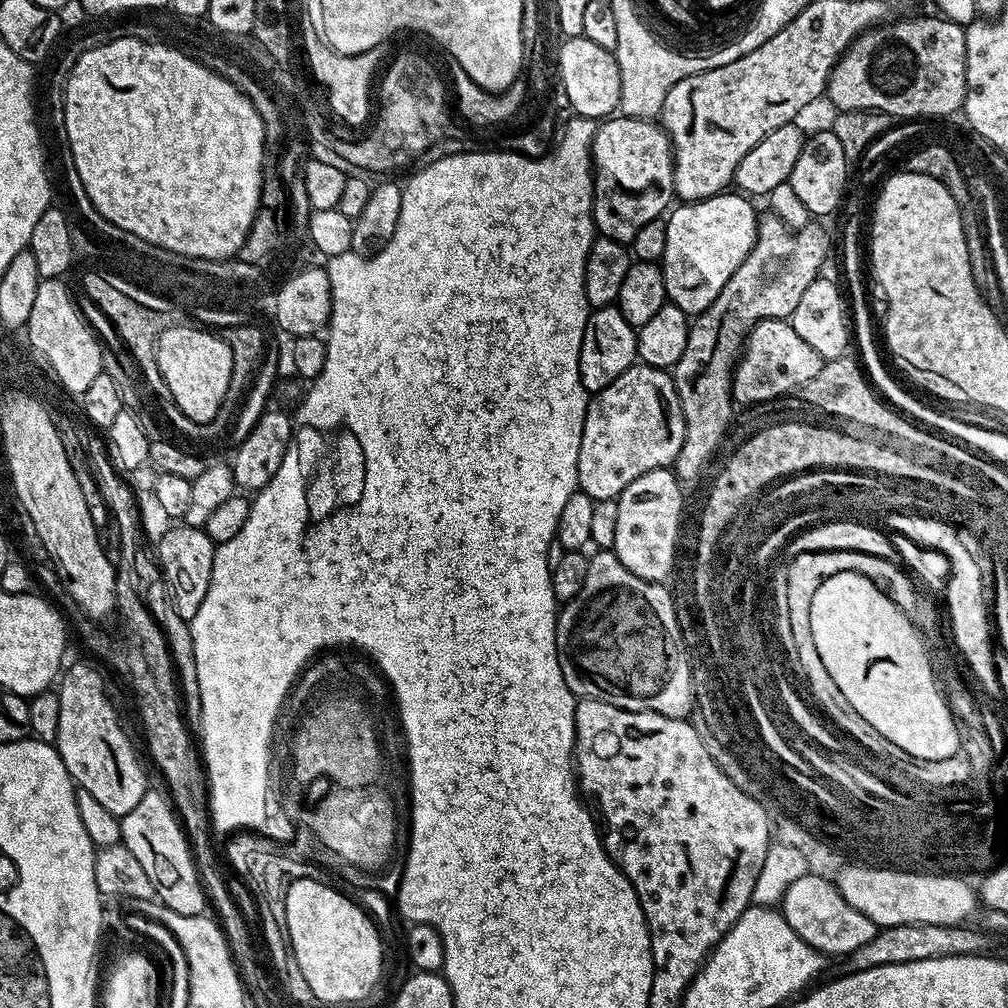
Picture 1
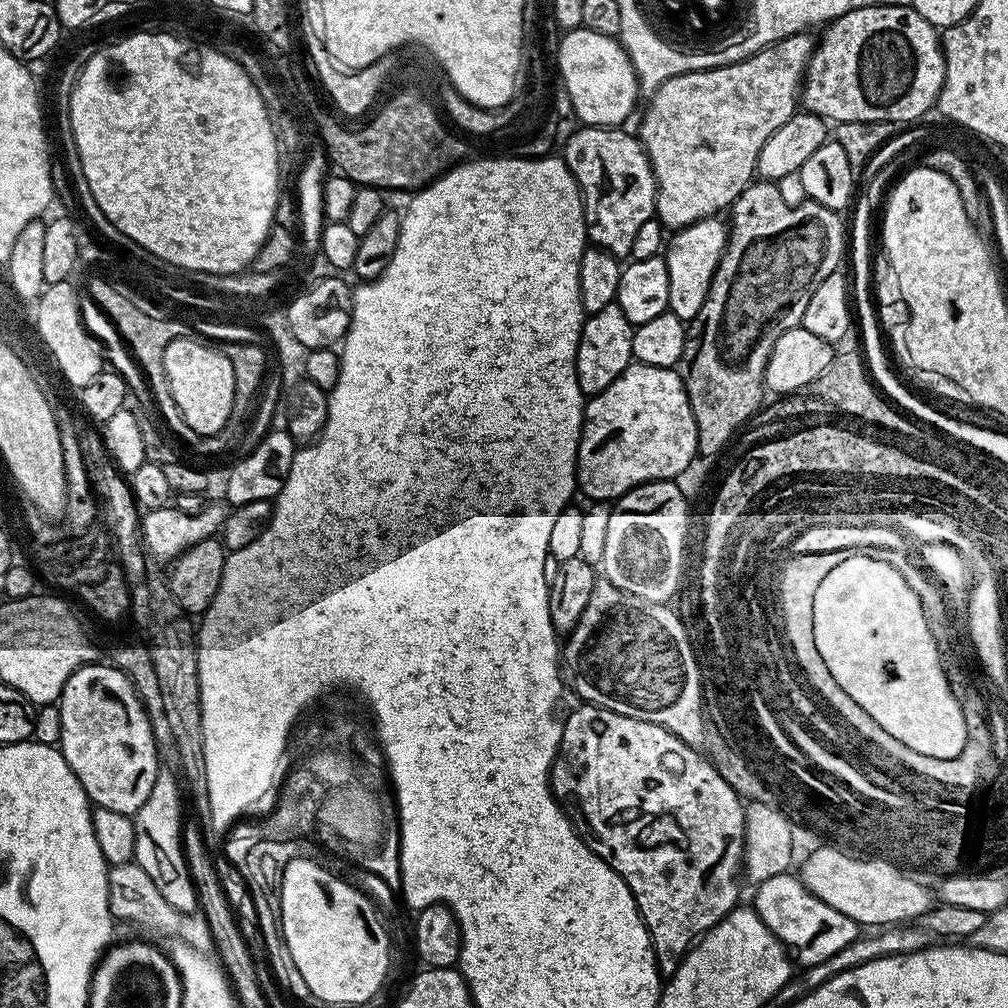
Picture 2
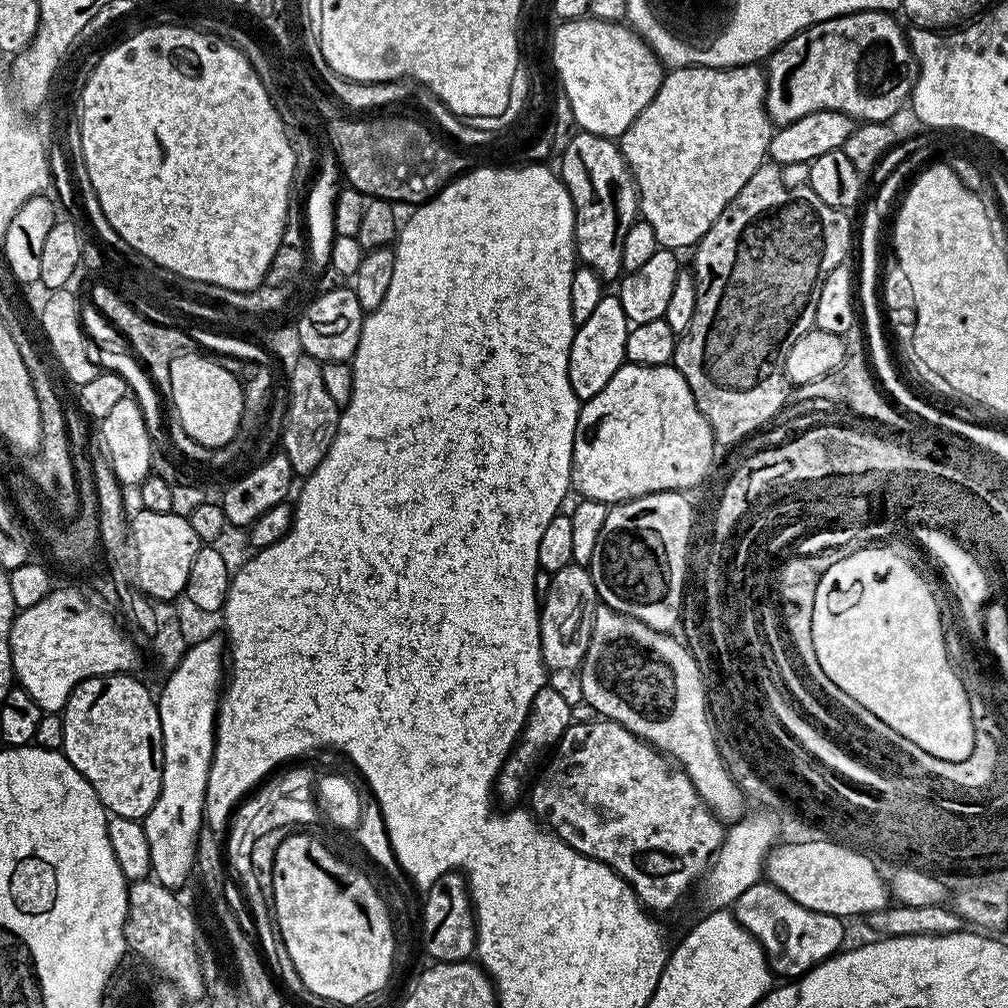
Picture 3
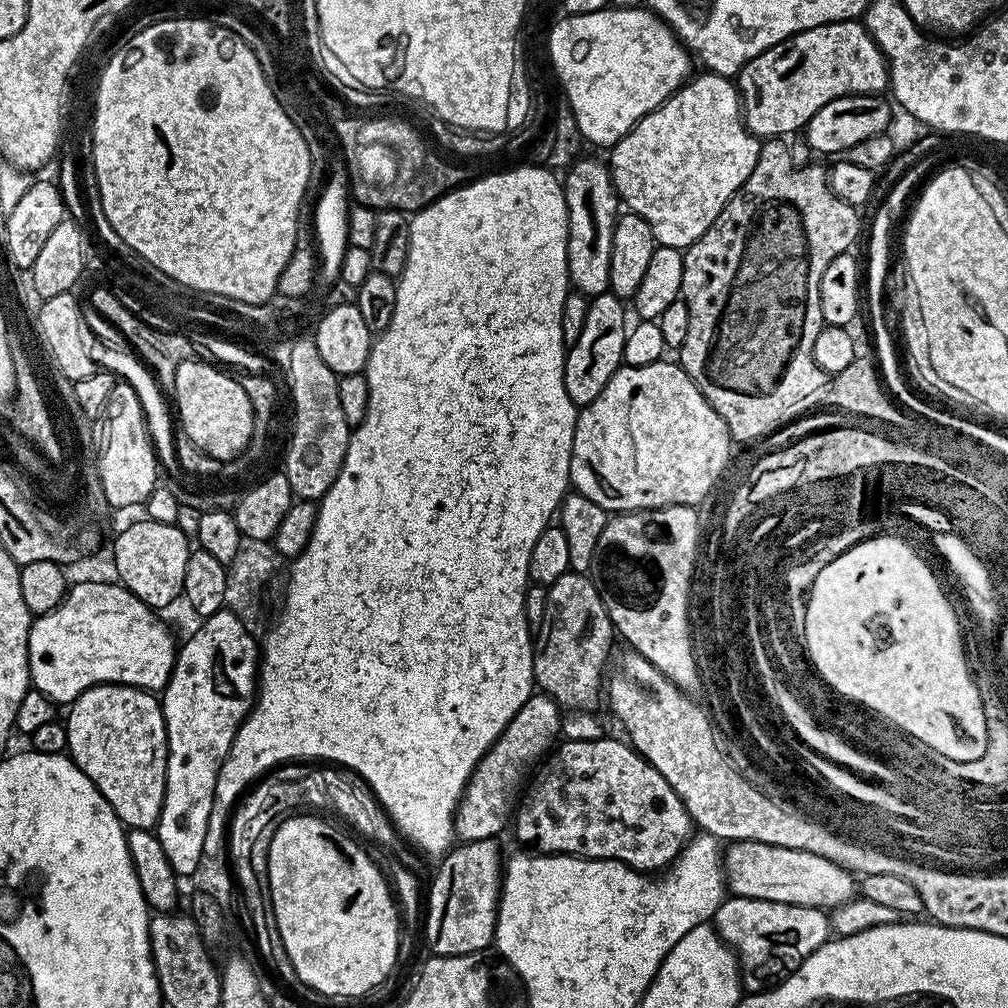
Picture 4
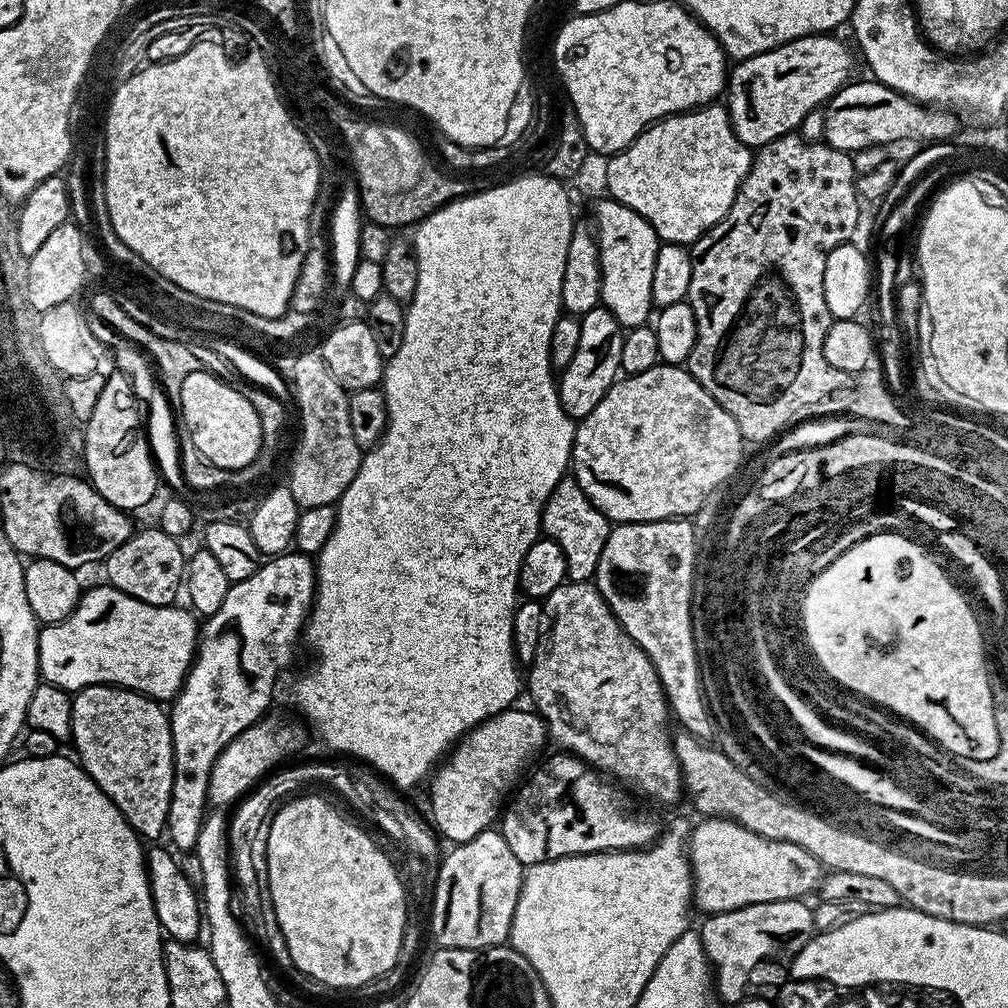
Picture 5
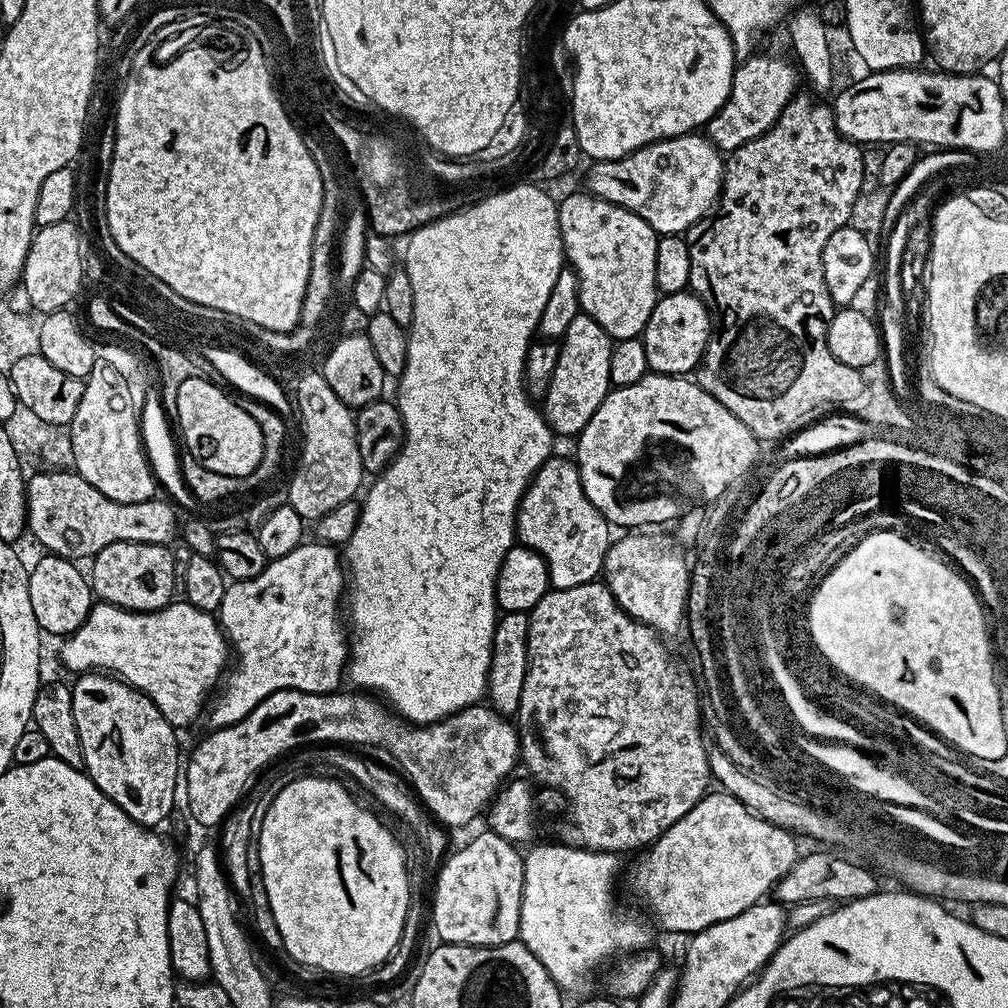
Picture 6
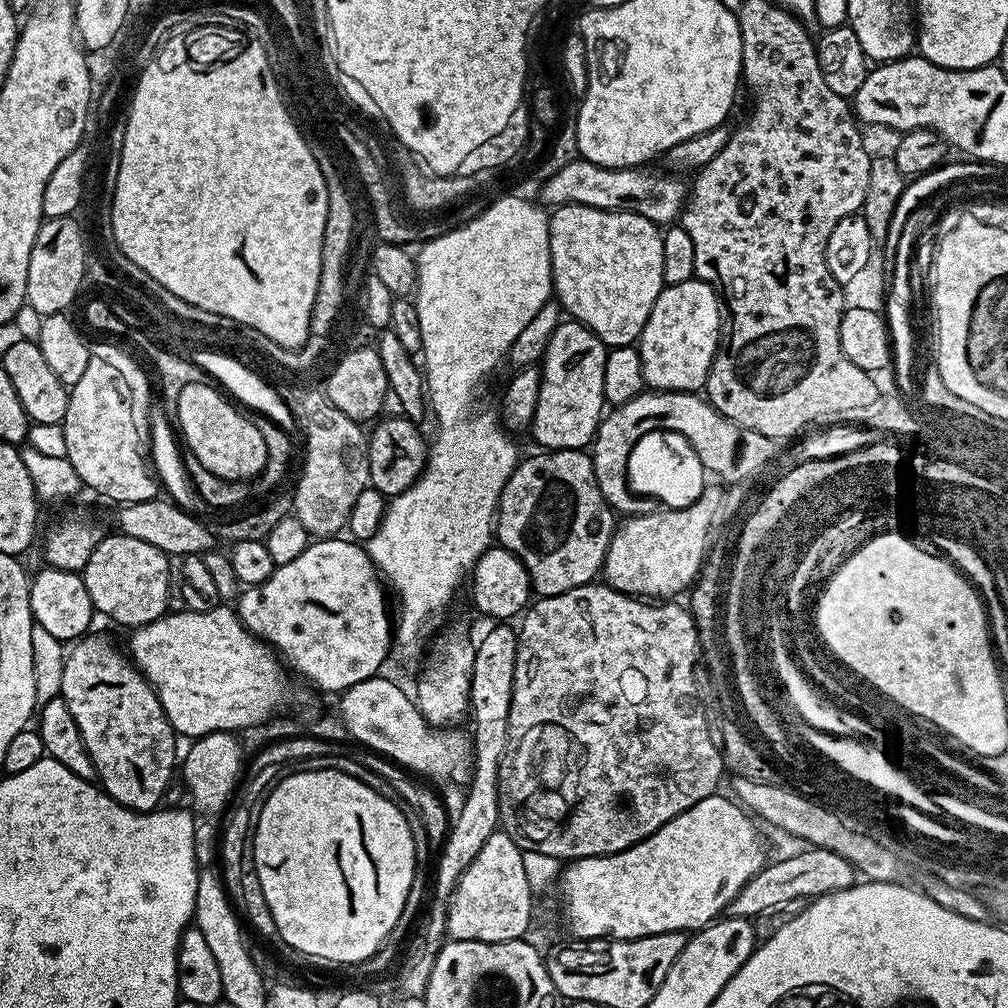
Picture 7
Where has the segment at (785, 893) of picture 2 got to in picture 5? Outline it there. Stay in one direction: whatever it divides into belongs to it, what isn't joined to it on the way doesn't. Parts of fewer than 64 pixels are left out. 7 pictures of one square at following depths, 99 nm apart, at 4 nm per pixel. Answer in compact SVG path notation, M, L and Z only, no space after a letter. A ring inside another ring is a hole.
M799 899L751 904L750 906L742 906L738 910L711 913L705 919L708 921L702 926L699 925L700 941L704 947L704 952L708 955L708 962L714 973L714 992L725 1005L736 1006L745 999L747 992L744 991L748 988L748 979L751 978L752 971L763 960L772 960L775 956L782 955L783 952L788 958L797 956L802 950L802 946L806 946L806 942L812 939L814 935L812 908L809 905L804 905L804 903L803 899Z

